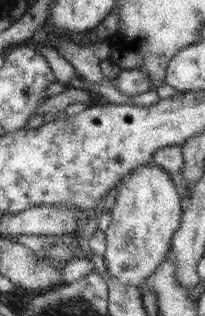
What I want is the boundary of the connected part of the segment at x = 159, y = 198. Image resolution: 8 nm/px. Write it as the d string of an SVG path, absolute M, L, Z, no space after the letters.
M153 161L147 162L122 179L122 186L112 208L112 219L106 234L106 251L103 254L107 274L120 286L140 287L170 254L174 233L180 228L183 213L182 200L170 175Z

